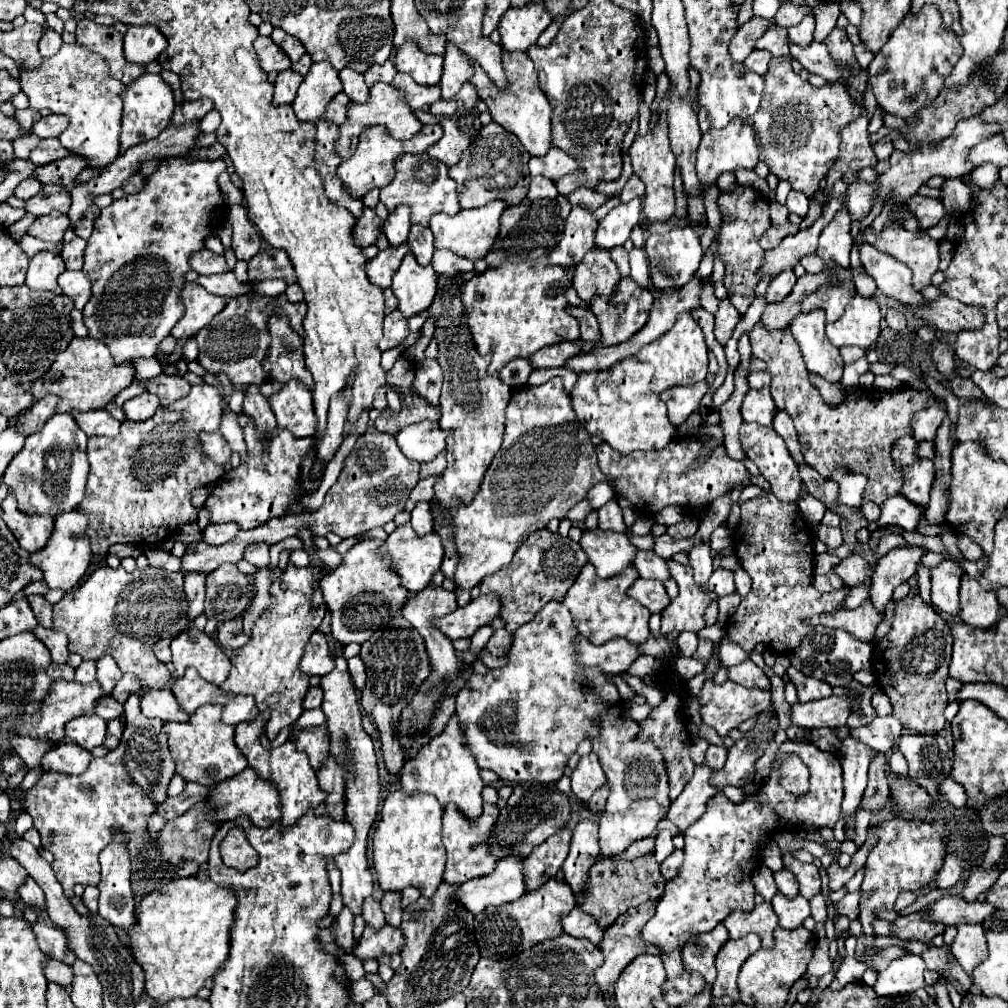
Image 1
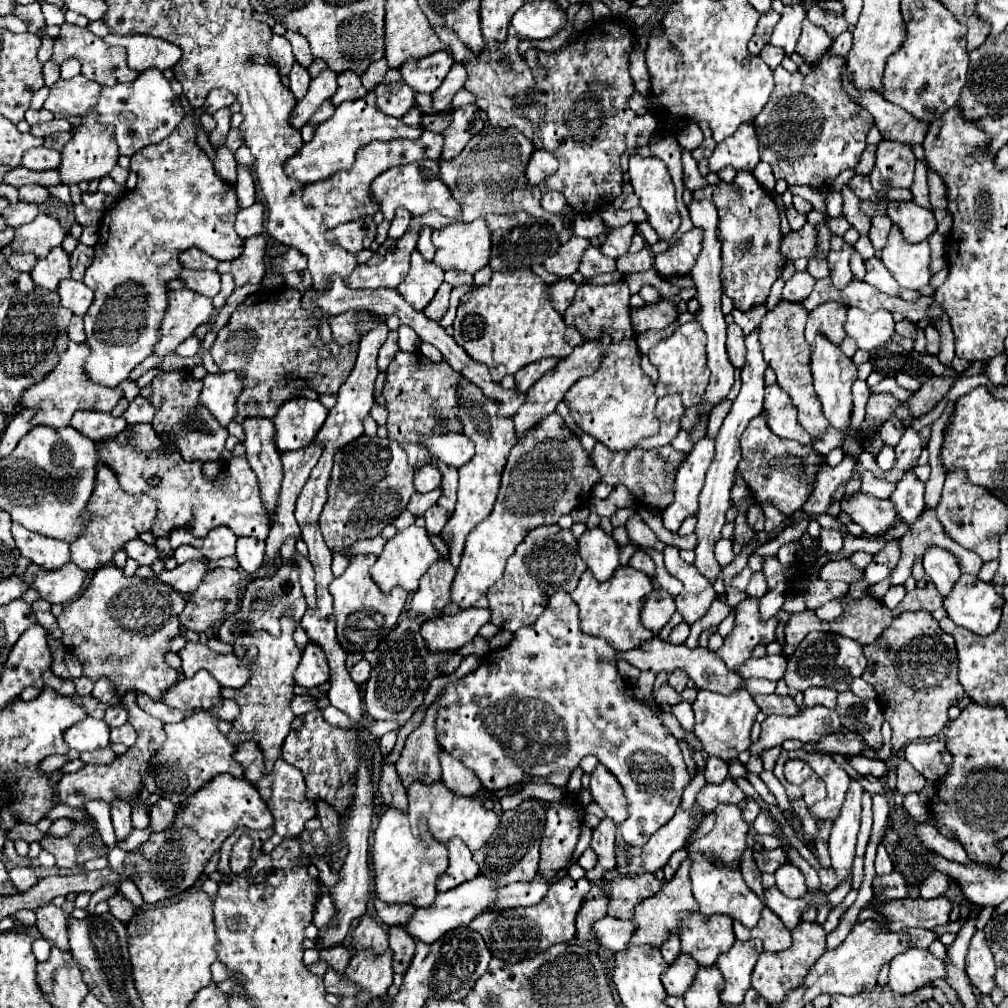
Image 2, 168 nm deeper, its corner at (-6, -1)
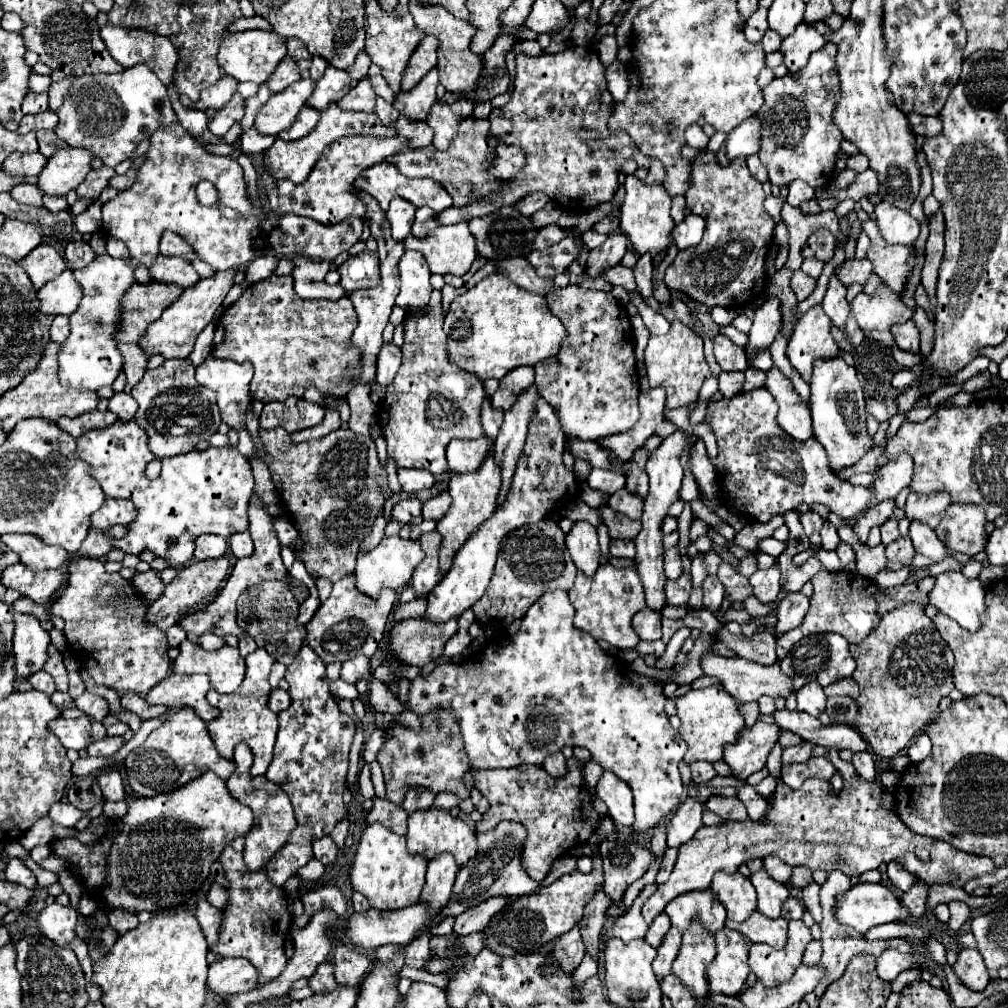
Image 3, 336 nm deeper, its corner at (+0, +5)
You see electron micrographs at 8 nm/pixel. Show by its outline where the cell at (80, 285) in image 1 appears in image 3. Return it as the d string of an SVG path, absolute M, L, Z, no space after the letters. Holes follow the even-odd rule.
M64 270L58 278L38 290L40 312L46 316L70 316L80 304L80 286L72 278L72 270Z

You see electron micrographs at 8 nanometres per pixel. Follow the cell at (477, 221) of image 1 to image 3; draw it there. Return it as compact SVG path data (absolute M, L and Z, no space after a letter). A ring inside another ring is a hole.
M466 222L454 226L438 226L424 240L418 240L408 234L404 238L404 246L410 250L418 250L426 258L430 274L442 276L464 276L478 256L474 238Z

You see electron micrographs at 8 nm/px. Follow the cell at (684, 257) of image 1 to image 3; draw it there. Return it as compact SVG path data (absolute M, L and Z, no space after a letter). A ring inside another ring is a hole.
M688 214L680 224L676 224L672 230L672 238L674 238L678 250L696 246L702 240L704 226L706 226L704 218L696 216L696 214Z

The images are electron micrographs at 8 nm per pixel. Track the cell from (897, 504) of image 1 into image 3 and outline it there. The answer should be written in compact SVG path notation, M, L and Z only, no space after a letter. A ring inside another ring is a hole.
M766 388L742 392L734 398L722 398L708 402L710 424L716 442L718 456L712 458L716 468L716 484L720 502L740 512L748 520L768 522L780 512L788 512L798 504L824 504L830 512L842 520L860 516L872 502L872 490L852 486L846 480L836 478L828 470L828 458L824 446L814 438L800 442L784 434L776 422L778 404Z

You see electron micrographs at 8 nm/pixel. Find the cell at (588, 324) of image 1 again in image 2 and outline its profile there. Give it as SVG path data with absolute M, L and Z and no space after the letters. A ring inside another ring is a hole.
M562 278L556 284L552 284L550 286L550 300L552 300L554 310L564 314L574 298L574 292L576 292L576 284L570 278Z

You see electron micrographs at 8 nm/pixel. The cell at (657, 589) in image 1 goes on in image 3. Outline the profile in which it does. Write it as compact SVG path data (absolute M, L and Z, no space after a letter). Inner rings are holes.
M644 608L632 618L632 626L640 636L640 640L644 642L660 640L660 612Z

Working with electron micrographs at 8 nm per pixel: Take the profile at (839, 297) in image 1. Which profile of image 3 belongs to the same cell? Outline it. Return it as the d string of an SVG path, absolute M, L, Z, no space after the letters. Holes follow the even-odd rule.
M814 306L794 328L786 356L804 382L810 382L812 364L816 360L832 360L838 354L838 344L830 334L830 326L832 320L824 314L822 306Z

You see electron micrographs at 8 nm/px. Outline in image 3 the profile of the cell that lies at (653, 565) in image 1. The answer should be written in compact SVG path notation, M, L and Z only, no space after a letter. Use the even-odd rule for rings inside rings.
M612 540L610 542L610 554L616 558L634 558L634 542L632 540Z

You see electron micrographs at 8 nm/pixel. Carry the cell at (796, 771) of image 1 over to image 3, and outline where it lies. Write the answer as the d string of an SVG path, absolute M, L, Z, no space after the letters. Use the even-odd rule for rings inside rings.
M858 778L856 784L844 784L840 794L834 794L830 782L826 780L808 780L798 790L778 782L766 820L754 822L746 818L744 822L726 820L718 826L702 826L690 842L680 846L678 862L670 874L670 880L660 884L642 906L646 922L650 924L672 898L708 888L716 872L722 870L732 874L746 860L766 858L770 854L778 856L790 866L806 866L810 870L824 872L842 870L848 876L876 870L882 862L900 862L908 872L916 874L926 884L950 886L964 886L970 878L996 870L988 858L964 854L944 840L920 836L908 830L908 826L904 826L892 810L880 808L880 794L880 782L866 782L862 778ZM916 848L926 848L930 852L930 862L920 862L914 856Z

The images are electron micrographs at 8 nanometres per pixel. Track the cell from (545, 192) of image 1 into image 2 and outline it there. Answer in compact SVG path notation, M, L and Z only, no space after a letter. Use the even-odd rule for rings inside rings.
M556 190L544 192L540 202L542 202L542 208L548 210L548 212L552 212L552 214L558 214L566 206L566 198L562 196L562 192L556 192Z

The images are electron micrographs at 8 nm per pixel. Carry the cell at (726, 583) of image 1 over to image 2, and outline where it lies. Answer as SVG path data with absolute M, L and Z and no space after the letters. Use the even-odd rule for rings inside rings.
M746 566L742 572L738 572L732 582L730 582L730 588L736 588L736 590L746 590L746 584L750 582L750 576L752 576L752 570Z

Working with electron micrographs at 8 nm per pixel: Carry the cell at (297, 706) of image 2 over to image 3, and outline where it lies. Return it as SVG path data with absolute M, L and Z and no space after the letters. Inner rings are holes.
M274 688L268 696L268 708L272 712L282 712L290 706L290 696L286 690L280 690L280 688Z

